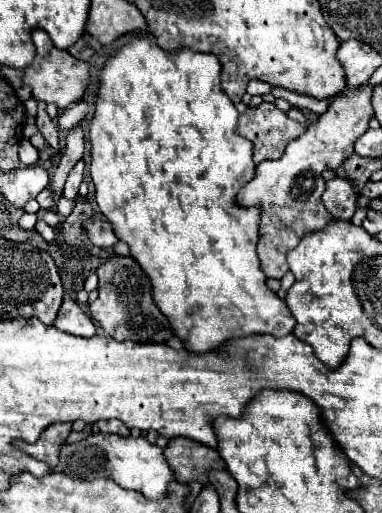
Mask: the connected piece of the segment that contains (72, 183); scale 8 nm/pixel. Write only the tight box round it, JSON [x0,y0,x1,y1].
[63,161,85,199]

